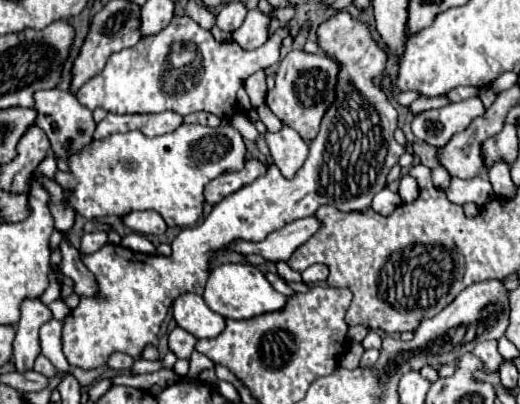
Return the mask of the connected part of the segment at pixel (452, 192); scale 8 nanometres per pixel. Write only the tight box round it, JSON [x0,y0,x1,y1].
[445,177,493,205]

